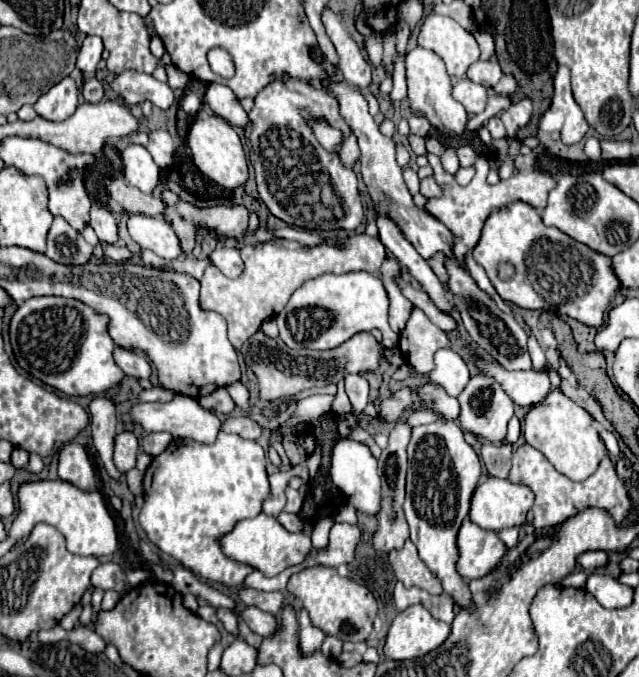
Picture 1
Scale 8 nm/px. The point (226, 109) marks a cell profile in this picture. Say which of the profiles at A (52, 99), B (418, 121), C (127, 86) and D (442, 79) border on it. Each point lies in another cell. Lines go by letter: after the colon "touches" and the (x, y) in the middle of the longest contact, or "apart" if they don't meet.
A: apart
B: apart
C: apart
D: apart

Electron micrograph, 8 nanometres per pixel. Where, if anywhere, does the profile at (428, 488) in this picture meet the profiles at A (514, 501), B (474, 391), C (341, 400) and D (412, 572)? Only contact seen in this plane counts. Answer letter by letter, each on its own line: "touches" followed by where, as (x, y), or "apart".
A: touches (471, 499)
B: touches (459, 425)
C: apart
D: touches (426, 564)

